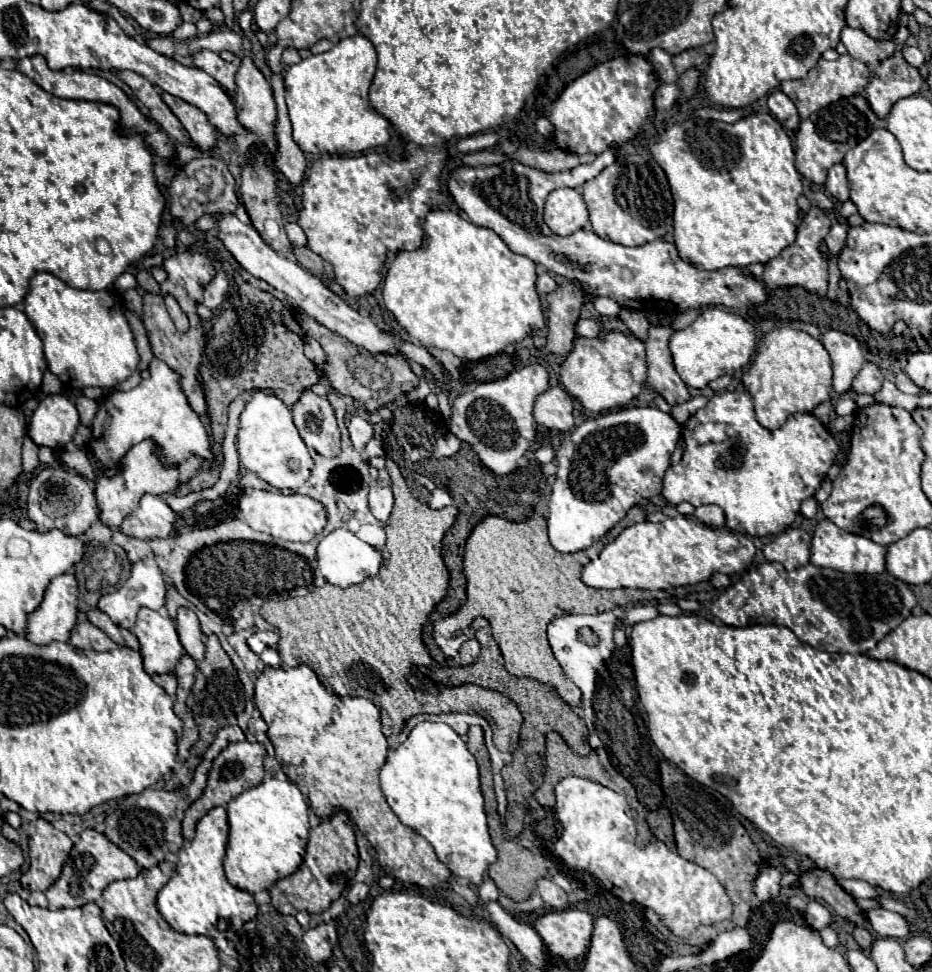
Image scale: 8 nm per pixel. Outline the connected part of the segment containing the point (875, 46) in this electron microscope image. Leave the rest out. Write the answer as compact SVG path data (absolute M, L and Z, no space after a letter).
M846 26L840 34L842 44L846 46L848 54L864 64L878 64L880 60L886 60L894 54L894 42L892 40L876 40L864 30L856 30Z

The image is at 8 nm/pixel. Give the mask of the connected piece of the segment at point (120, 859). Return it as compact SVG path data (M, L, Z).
M84 830L72 848L60 878L44 892L48 898L48 908L50 910L76 908L84 906L86 902L96 902L110 882L136 878L138 872L140 872L138 864L128 854L124 854L116 844L112 844L104 834L96 830Z

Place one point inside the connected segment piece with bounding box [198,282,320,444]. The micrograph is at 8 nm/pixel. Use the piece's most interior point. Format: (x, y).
(249, 347)

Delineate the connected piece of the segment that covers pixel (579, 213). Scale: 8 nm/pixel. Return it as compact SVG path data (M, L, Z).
M572 188L554 190L546 198L544 222L558 236L568 236L580 230L588 222L588 210L582 196Z

